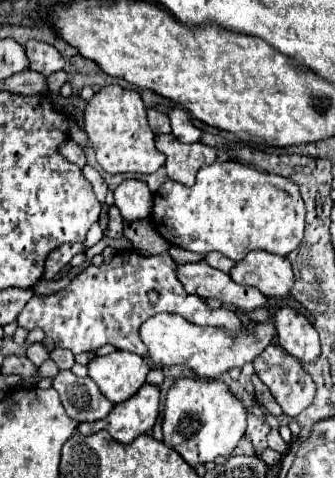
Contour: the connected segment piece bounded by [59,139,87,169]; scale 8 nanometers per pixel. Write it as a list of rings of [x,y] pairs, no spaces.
[[[68,139],[59,147],[59,153],[81,169],[87,164],[83,150],[72,139]]]

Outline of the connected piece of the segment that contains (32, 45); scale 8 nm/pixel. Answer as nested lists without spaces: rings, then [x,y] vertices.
[[[27,41],[25,45],[27,57],[29,57],[29,67],[31,71],[39,71],[45,77],[61,71],[65,67],[65,59],[61,57],[61,53],[49,45],[49,43],[41,43],[41,41]]]

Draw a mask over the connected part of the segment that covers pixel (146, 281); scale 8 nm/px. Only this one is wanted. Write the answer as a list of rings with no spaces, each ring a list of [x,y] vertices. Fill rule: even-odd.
[[[117,251],[99,267],[89,265],[65,289],[47,297],[33,295],[19,313],[17,325],[25,331],[31,331],[35,327],[43,329],[45,337],[41,343],[47,351],[61,347],[77,355],[109,343],[117,349],[147,357],[147,347],[139,337],[139,327],[157,313],[175,313],[195,325],[225,327],[229,333],[237,333],[241,327],[237,313],[223,307],[209,309],[201,297],[189,295],[183,289],[183,285],[175,277],[175,261],[169,253],[145,257],[137,251]],[[149,291],[159,293],[159,299],[153,301],[153,313],[147,313],[151,307]]]

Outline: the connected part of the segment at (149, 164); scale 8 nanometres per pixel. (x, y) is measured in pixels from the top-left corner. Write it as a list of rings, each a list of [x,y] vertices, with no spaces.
[[[121,85],[103,87],[87,103],[83,123],[91,147],[97,153],[97,161],[107,173],[155,173],[165,163],[165,155],[155,147],[155,135],[147,123],[145,105],[135,89]]]

